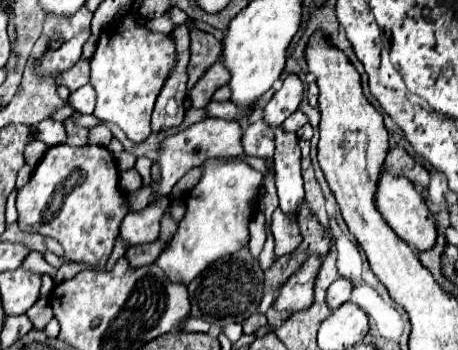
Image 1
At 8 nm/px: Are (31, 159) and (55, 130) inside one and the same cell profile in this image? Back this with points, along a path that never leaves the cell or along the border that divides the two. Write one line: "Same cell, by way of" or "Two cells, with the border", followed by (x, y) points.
Two cells, with the border (33, 139), (39, 139), (40, 141), (42, 141), (42, 143), (45, 143), (49, 148)

